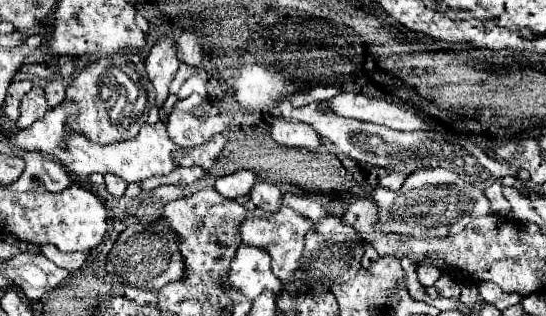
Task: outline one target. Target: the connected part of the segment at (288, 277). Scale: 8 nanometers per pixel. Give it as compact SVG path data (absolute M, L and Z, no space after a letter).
M283 206L279 208L279 212L269 214L263 212L261 208L249 210L245 220L239 226L243 244L247 246L257 246L263 248L269 256L271 256L271 270L277 278L281 278L281 282L293 282L295 280L295 270L297 270L297 262L303 254L303 246L305 246L305 234L311 228L311 220L295 214L295 210Z

